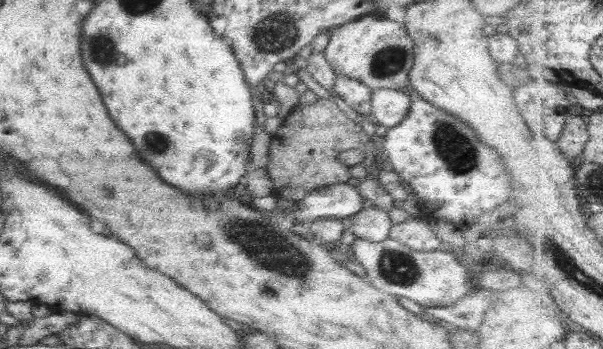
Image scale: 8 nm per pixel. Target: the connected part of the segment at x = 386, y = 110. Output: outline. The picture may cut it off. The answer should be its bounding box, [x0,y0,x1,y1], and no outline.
[370,89,411,129]

